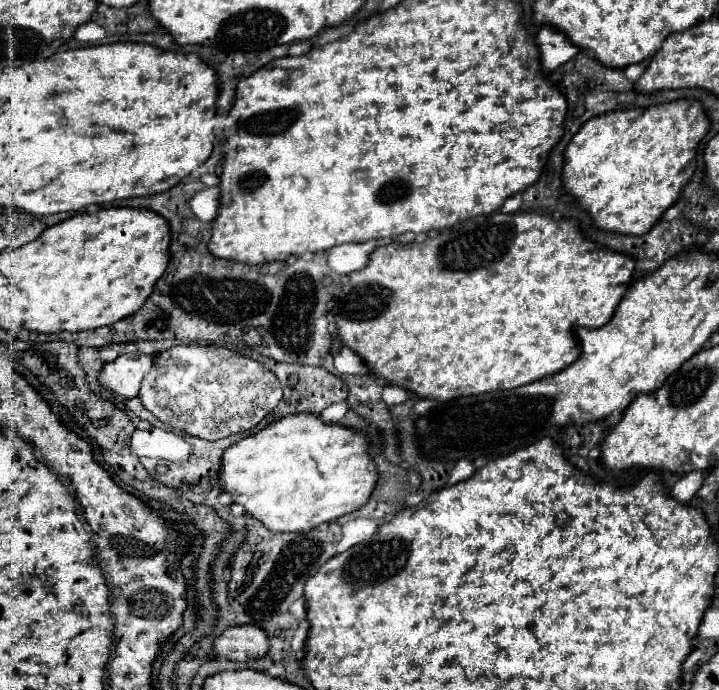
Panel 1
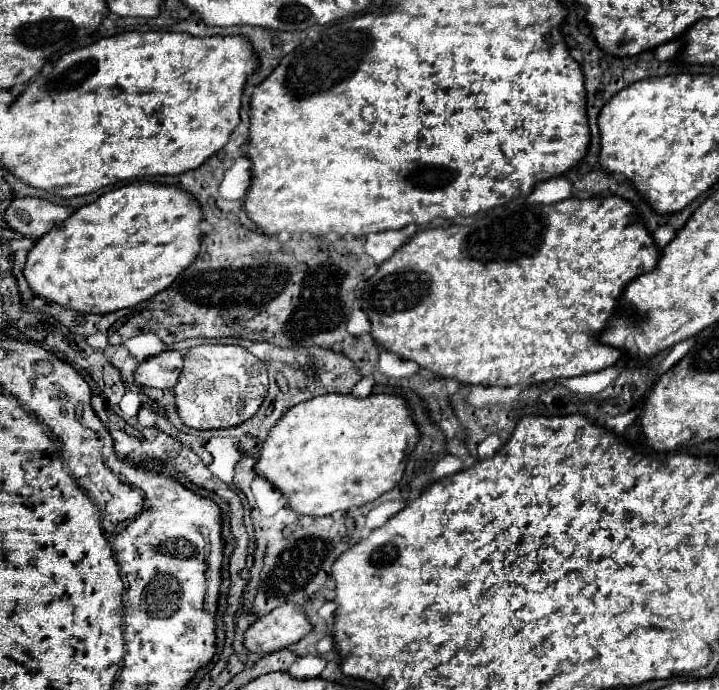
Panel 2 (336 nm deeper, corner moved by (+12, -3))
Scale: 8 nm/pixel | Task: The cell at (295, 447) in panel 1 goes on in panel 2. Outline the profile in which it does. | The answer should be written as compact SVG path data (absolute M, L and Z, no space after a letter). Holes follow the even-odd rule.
M320 395L300 405L288 409L280 421L270 431L264 441L260 463L256 463L256 473L274 483L276 489L288 499L300 515L324 517L336 511L348 511L352 507L362 507L382 493L394 489L406 469L408 455L414 451L420 439L418 425L412 417L412 409L404 397L398 395L370 395L358 399L354 395Z

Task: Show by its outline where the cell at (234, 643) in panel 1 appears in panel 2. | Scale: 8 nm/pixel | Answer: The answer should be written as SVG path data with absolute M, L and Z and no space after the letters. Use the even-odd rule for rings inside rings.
M282 603L268 615L260 617L244 635L250 653L268 655L290 647L312 631L312 623L298 603Z

